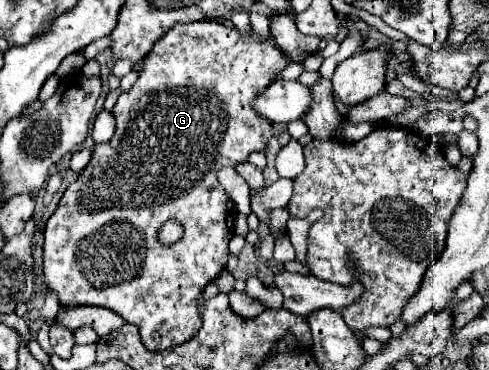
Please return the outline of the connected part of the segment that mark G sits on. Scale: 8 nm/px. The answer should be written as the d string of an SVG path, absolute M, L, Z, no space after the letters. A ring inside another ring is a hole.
M218 21L174 25L152 47L136 85L130 91L122 93L112 109L112 113L116 117L114 137L108 143L94 145L90 163L84 167L84 171L80 173L76 183L68 185L56 211L52 213L52 217L46 223L46 229L44 229L44 237L46 237L46 241L44 241L44 279L46 279L46 285L58 293L60 305L66 305L66 307L98 305L98 307L106 307L106 309L116 311L120 317L124 317L124 321L134 323L140 329L142 343L148 351L166 351L170 347L186 343L188 339L192 339L198 333L198 329L202 325L200 311L198 311L198 297L202 295L204 287L224 271L224 267L228 263L228 257L230 257L228 241L234 235L232 229L234 229L234 219L236 219L234 203L228 199L224 187L218 183L216 173L222 167L234 167L238 163L246 163L248 155L254 151L264 151L268 139L274 135L272 121L268 121L266 117L256 113L252 109L252 101L258 95L262 95L266 91L266 87L270 87L276 81L278 73L284 71L290 63L292 63L292 59L278 49L272 35L262 39L252 31L252 39L248 39L248 43L246 43L240 39L240 31L234 25L226 25L226 23L218 23ZM170 219L174 219L176 223L180 223L184 227L184 235L172 245L162 245L156 235L158 235L160 227Z

